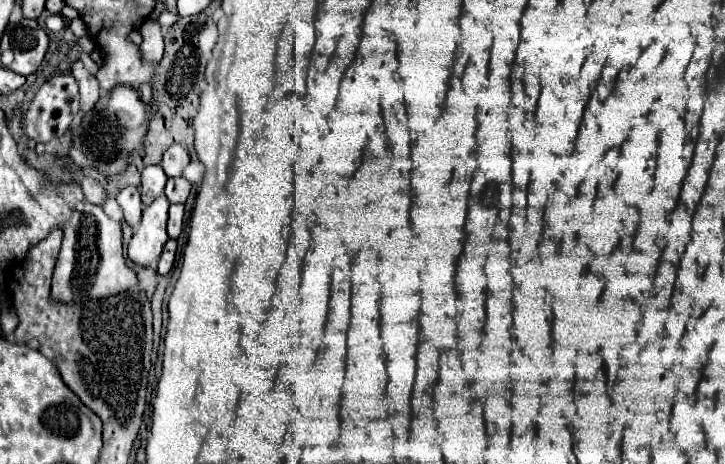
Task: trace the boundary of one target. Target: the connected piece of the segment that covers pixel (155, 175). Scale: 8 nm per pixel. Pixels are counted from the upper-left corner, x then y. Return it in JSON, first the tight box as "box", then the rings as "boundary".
{"box":[140,165,166,205],"boundary":[[[150,165],[142,171],[142,185],[140,185],[140,195],[142,195],[142,203],[150,205],[158,195],[162,195],[164,185],[166,185],[166,175],[162,171],[162,167],[158,165]]]}

